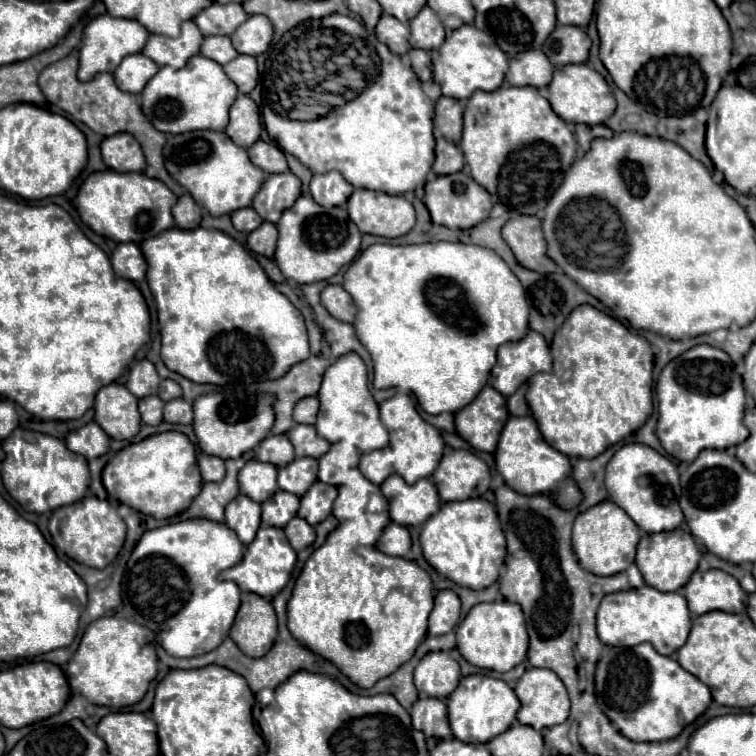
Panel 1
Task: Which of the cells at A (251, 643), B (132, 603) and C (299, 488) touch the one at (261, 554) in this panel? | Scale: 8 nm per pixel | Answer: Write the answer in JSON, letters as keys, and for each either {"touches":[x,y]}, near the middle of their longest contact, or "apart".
{"A":{"touches":[256,593]},"B":{"touches":[230,567]},"C":"apart"}

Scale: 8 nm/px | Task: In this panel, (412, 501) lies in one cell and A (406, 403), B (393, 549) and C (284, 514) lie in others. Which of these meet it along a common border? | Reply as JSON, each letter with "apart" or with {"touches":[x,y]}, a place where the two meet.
{"A":{"touches":[411,483]},"B":{"touches":[399,523]},"C":"apart"}

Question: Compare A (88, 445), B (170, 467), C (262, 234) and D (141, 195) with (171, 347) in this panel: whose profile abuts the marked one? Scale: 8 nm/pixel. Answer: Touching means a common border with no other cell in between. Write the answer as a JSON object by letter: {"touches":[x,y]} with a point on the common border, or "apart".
{"A":"apart","B":"apart","C":{"touches":[247,249]},"D":{"touches":[157,233]}}

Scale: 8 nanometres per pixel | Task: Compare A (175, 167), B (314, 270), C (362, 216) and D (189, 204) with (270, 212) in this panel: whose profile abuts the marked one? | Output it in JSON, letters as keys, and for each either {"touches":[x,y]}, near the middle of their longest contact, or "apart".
{"A":{"touches":[257,189]},"B":{"touches":[288,207]},"C":"apart","D":"apart"}

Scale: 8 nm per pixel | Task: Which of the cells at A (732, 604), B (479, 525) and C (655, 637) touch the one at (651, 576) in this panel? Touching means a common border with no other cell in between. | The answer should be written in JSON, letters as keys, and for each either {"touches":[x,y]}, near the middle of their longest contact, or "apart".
{"A":{"touches":[689,579]},"B":"apart","C":{"touches":[660,590]}}

